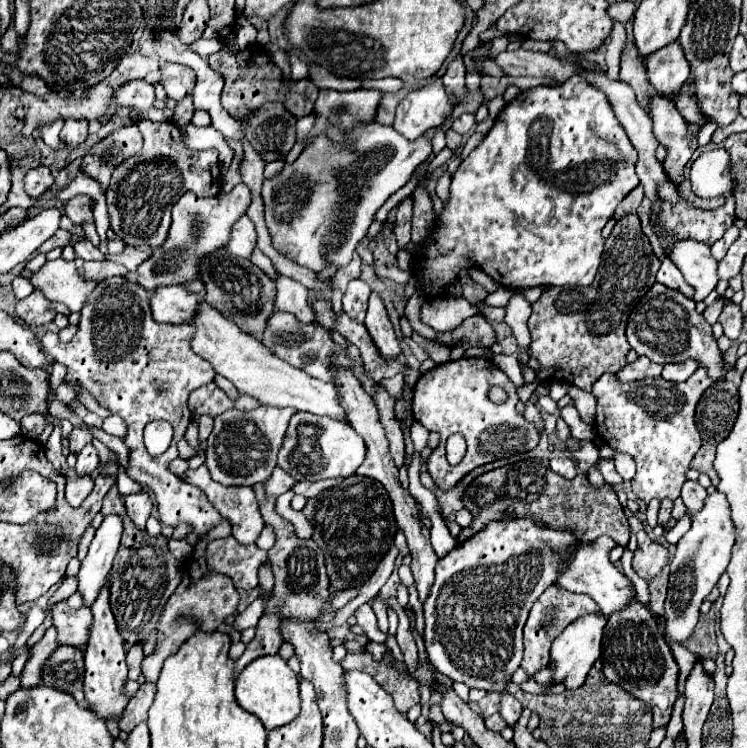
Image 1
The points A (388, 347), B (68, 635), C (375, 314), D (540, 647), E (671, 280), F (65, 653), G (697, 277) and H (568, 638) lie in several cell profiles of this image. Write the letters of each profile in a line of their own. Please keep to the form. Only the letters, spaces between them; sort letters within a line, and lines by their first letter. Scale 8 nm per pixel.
A C
B
D
E
F
G
H

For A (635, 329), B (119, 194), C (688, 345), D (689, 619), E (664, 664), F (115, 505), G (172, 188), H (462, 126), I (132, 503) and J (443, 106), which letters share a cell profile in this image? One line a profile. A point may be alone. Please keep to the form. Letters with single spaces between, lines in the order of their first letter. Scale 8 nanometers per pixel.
A C
B G
D
E
F
H
I
J

